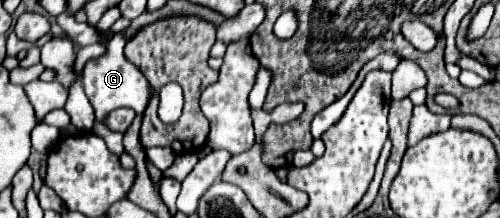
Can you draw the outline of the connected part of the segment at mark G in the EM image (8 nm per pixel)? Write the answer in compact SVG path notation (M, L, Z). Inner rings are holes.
M116 33L112 35L112 39L108 41L108 51L106 55L98 57L96 59L90 59L84 69L82 69L82 85L84 85L84 91L86 91L86 97L90 99L94 111L96 111L96 123L92 127L92 133L96 133L98 137L102 137L108 145L108 149L116 155L122 155L124 149L122 149L122 133L114 133L110 131L108 127L104 127L104 119L110 111L118 109L118 107L130 107L134 109L136 113L142 113L150 101L150 85L148 81L144 79L144 75L140 73L140 69L136 65L132 65L126 57L124 57L124 45L126 45L126 39L124 39L124 33Z

